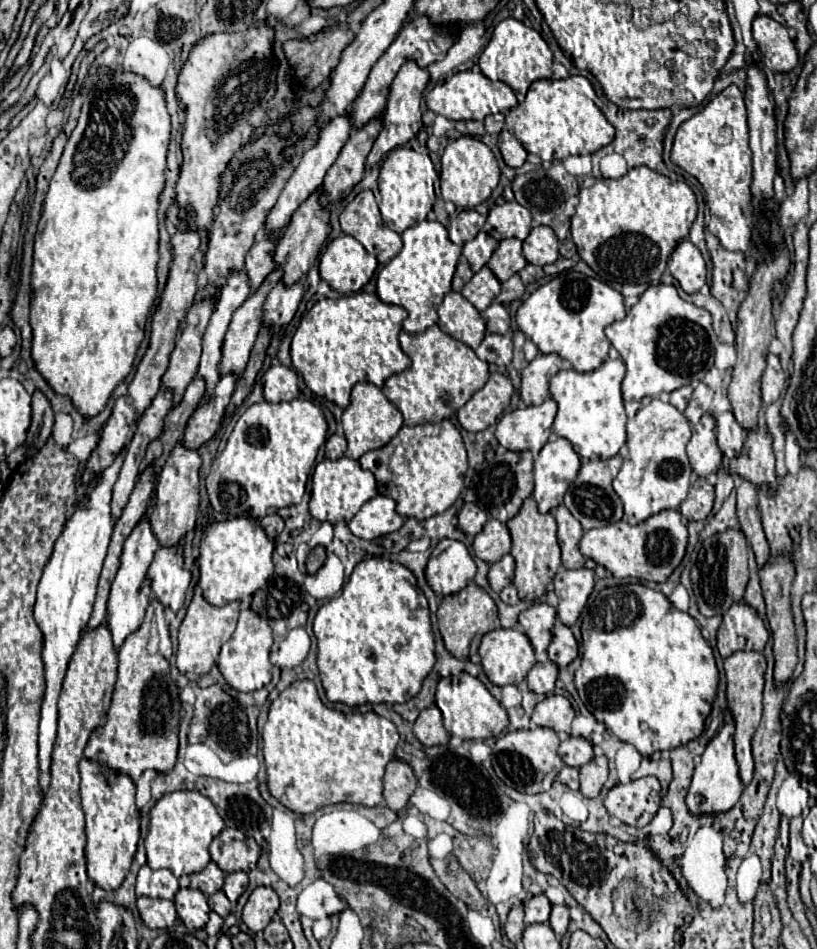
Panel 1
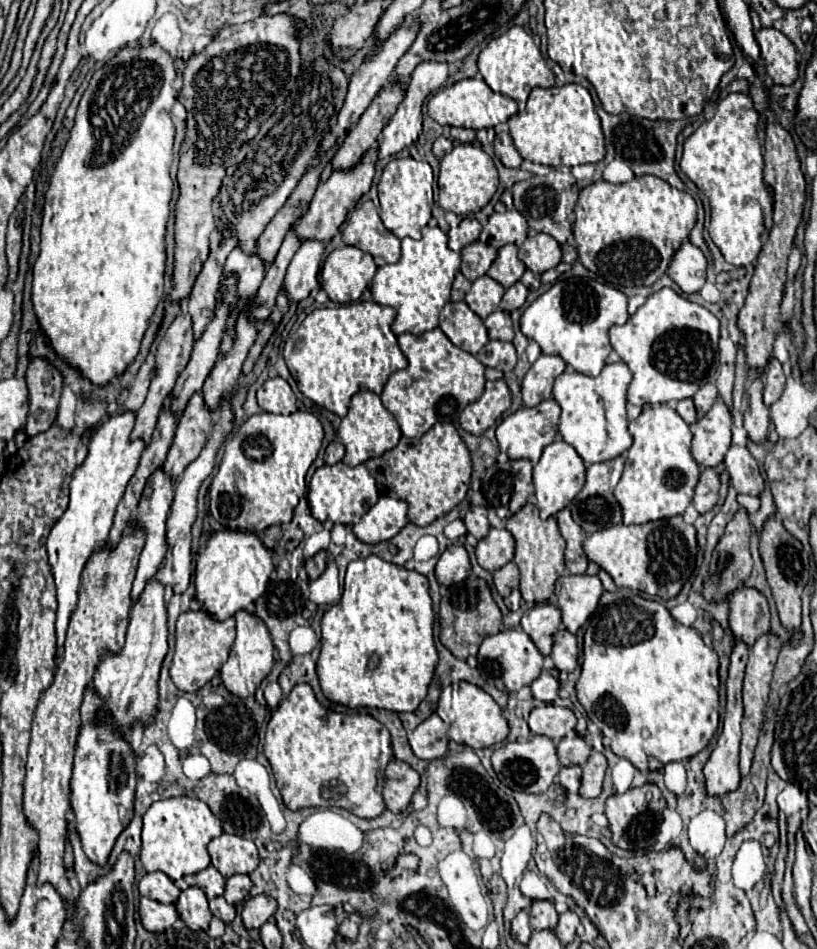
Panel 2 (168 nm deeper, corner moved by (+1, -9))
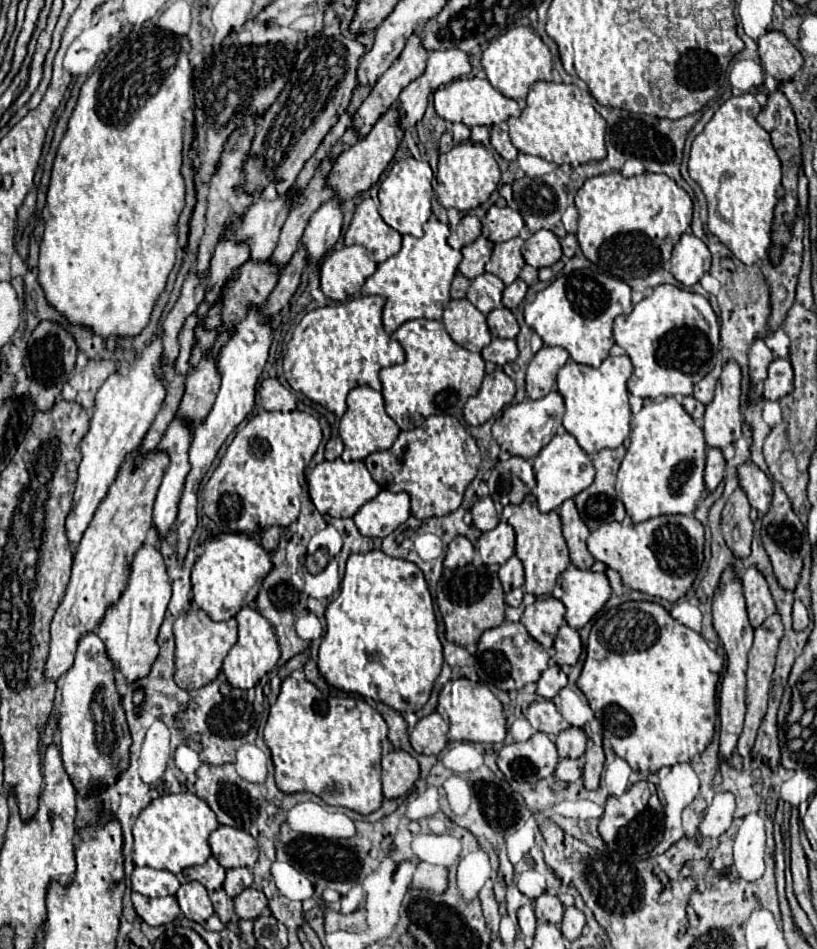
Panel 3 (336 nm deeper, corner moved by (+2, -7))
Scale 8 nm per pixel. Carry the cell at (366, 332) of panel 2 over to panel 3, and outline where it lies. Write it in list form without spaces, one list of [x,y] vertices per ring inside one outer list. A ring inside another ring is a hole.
[[[361,296],[307,312],[297,324],[283,360],[283,372],[291,388],[303,392],[337,416],[343,416],[347,410],[345,400],[349,390],[371,386],[379,392],[379,370],[403,364],[405,360],[401,344],[383,330],[383,306],[383,296]]]

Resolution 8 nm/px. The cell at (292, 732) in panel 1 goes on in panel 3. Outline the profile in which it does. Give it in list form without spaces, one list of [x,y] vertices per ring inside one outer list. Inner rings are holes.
[[[287,676],[281,682],[281,690],[279,690],[275,702],[269,708],[269,718],[267,718],[267,724],[265,724],[265,744],[271,750],[271,760],[273,760],[273,766],[275,766],[275,782],[277,782],[277,788],[283,790],[285,794],[311,792],[311,794],[319,796],[321,800],[325,800],[331,806],[343,806],[343,808],[355,810],[359,814],[371,814],[371,812],[375,812],[381,806],[381,802],[383,802],[383,792],[381,792],[381,748],[383,746],[381,746],[381,742],[385,738],[385,732],[387,732],[385,720],[361,696],[351,696],[351,694],[347,694],[347,696],[331,696],[331,694],[323,694],[313,682],[309,682],[309,680],[297,682],[295,678]]]

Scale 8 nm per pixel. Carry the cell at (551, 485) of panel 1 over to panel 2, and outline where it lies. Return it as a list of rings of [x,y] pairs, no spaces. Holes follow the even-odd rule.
[[[554,440],[542,452],[538,464],[534,464],[534,488],[536,488],[536,506],[540,510],[540,518],[546,520],[560,512],[584,486],[584,464],[576,450],[564,440]]]

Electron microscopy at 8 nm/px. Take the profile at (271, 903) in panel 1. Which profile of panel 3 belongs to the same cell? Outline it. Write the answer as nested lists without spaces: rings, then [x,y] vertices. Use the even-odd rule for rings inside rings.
[[[245,888],[235,898],[235,912],[243,920],[255,920],[265,908],[267,908],[267,898],[265,898],[265,894],[261,890]]]

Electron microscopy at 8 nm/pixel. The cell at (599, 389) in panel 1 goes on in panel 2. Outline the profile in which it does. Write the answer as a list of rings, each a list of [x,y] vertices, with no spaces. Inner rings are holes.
[[[624,362],[604,366],[596,378],[582,376],[574,370],[566,370],[556,378],[554,400],[562,408],[558,432],[586,464],[608,462],[632,446],[626,420],[626,388],[630,380],[632,374]]]

